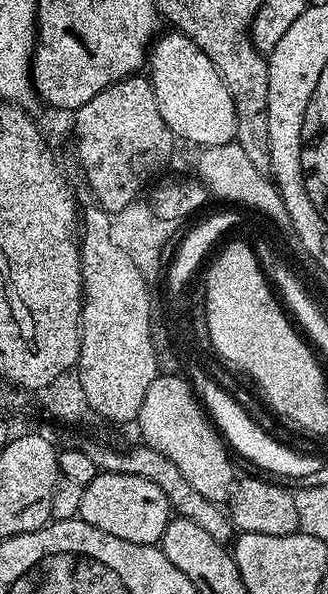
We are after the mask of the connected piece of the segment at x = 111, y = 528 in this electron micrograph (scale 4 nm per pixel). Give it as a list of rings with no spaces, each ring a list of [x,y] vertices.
[[[101,471],[84,487],[79,517],[91,527],[107,531],[107,535],[115,535],[115,539],[127,539],[127,543],[140,545],[157,545],[163,531],[167,531],[167,523],[171,520],[167,495],[163,495],[163,491],[159,491],[159,486],[151,483],[151,479]]]

